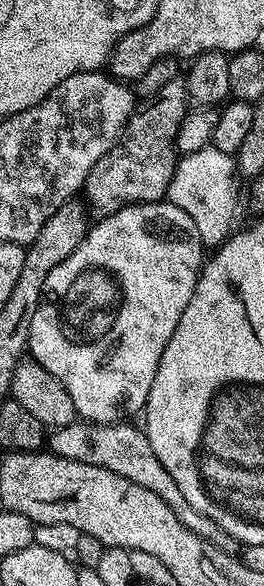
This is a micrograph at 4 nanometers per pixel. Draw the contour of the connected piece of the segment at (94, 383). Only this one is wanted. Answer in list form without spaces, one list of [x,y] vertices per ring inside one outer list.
[[[169,200],[142,202],[97,219],[87,229],[80,248],[48,272],[36,316],[32,316],[28,354],[64,384],[79,419],[113,424],[145,411],[160,356],[194,295],[204,265],[202,253],[200,232],[188,212],[180,212]]]

